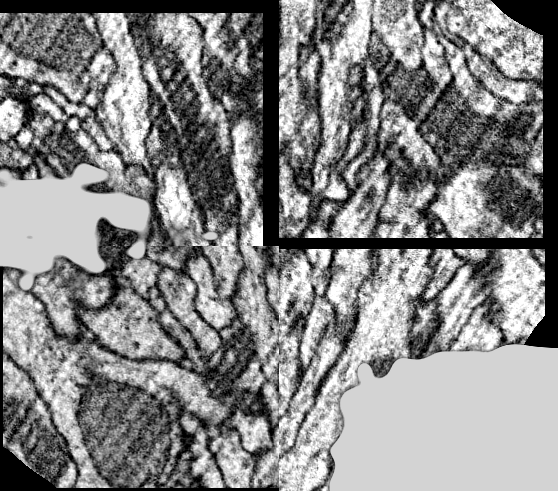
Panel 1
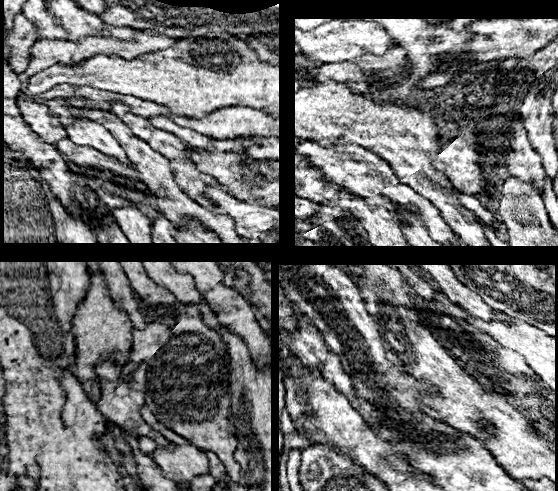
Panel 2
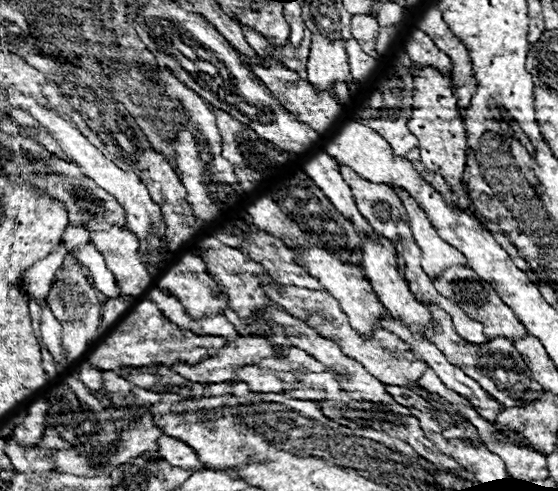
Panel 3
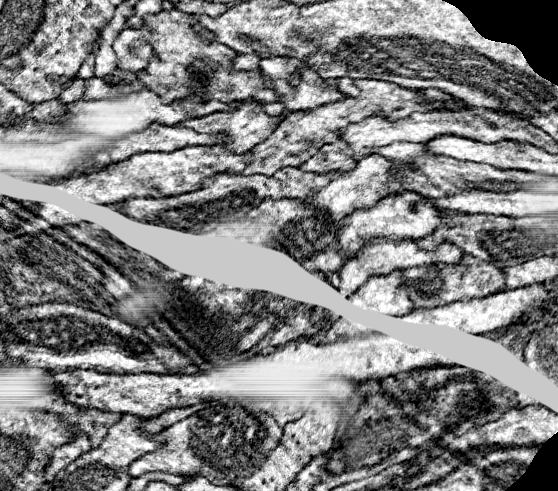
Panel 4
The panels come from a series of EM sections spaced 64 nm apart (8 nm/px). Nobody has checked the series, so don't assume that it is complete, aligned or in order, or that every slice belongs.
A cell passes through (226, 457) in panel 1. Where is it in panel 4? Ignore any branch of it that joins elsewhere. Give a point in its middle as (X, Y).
(542, 269)

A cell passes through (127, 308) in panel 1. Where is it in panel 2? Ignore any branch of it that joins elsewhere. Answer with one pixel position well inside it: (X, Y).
(102, 332)

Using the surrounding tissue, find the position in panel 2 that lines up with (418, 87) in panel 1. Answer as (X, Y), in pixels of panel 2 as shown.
(500, 174)

